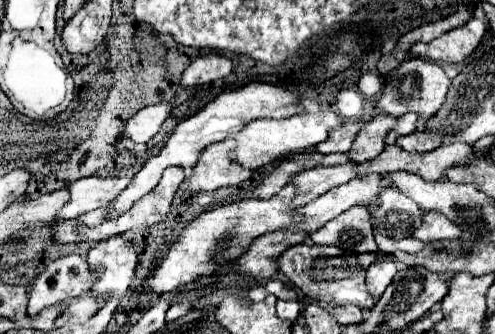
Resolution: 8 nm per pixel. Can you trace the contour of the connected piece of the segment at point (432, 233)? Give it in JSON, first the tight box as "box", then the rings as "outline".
{"box":[413,211,463,243],"outline":[[[427,211],[421,227],[415,229],[413,235],[423,243],[431,243],[431,241],[443,241],[443,239],[461,239],[463,231],[453,221],[449,221],[443,213]]]}

